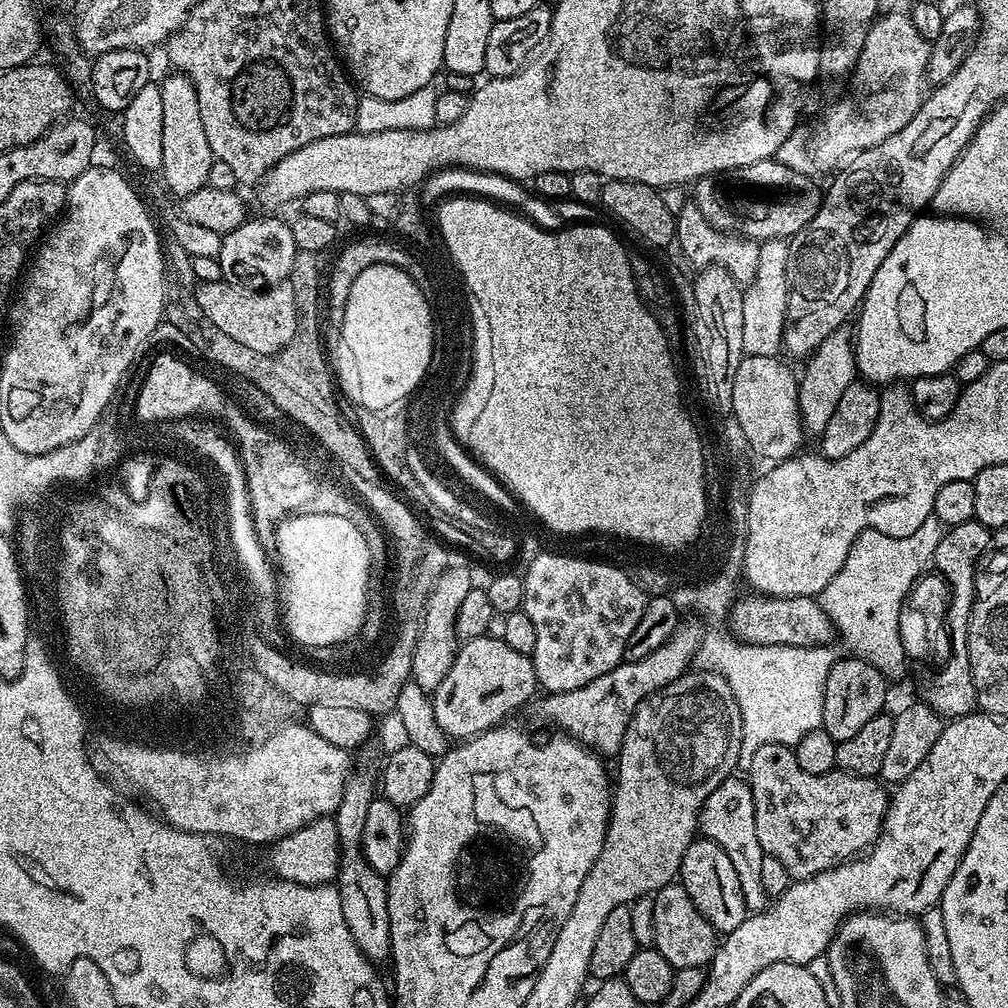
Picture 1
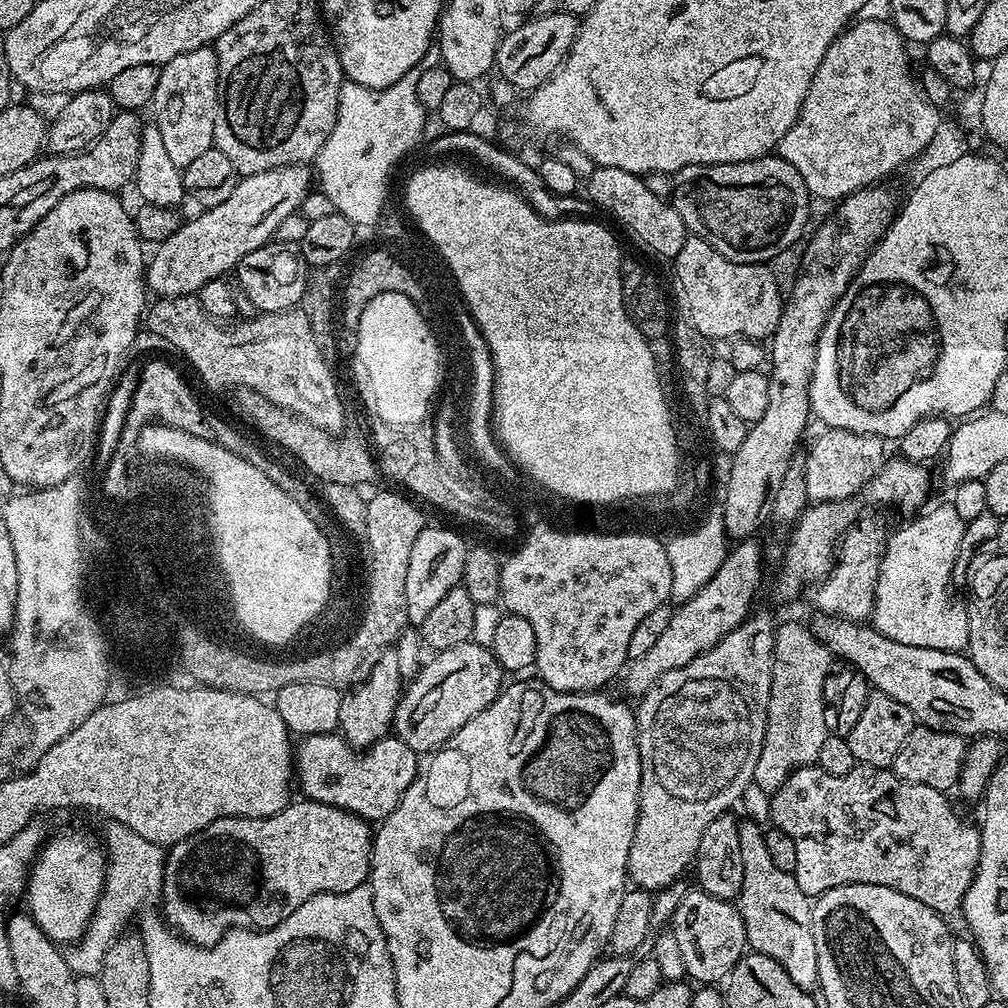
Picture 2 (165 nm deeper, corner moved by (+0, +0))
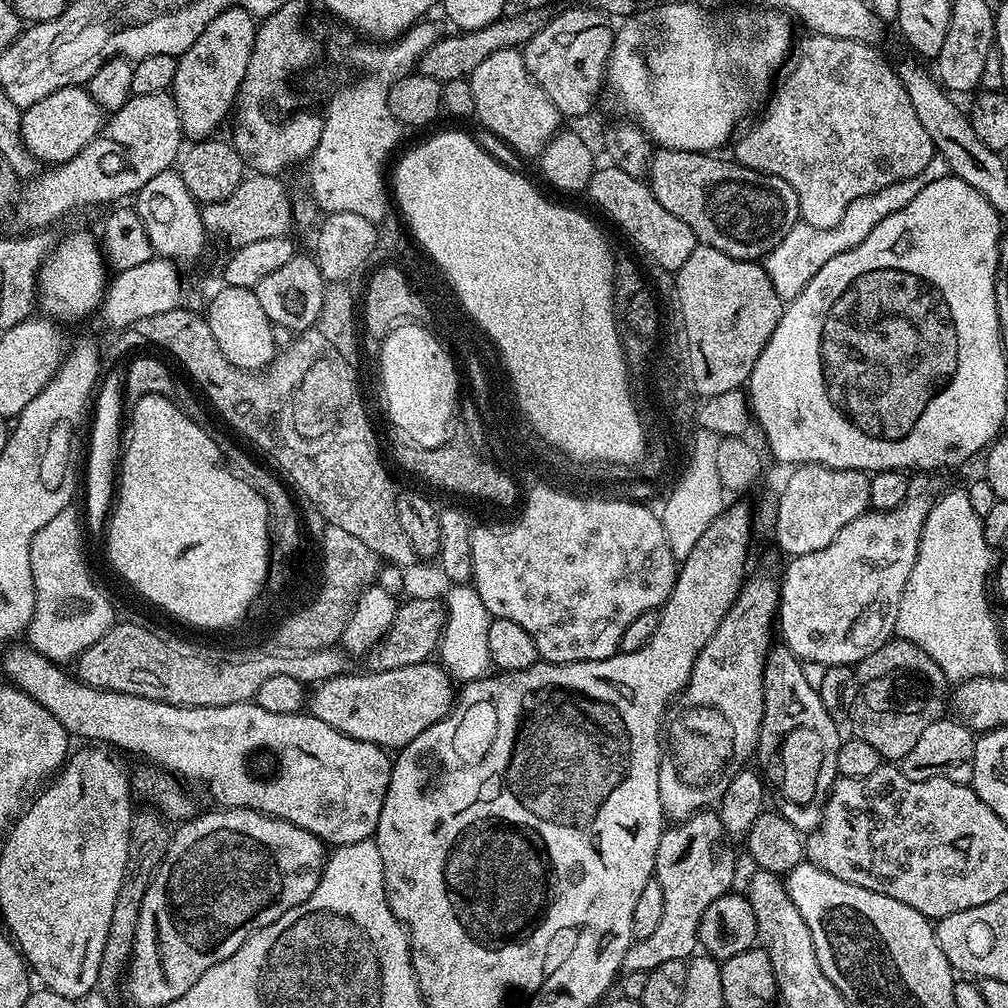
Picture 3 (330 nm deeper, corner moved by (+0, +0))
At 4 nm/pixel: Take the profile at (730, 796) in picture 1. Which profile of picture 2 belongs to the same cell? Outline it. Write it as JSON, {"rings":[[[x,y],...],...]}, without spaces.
{"rings":[[[746,819],[738,830],[738,842],[742,850],[742,890],[738,897],[738,907],[742,922],[746,926],[748,948],[753,952],[761,952],[774,958],[774,962],[778,962],[778,966],[782,966],[782,970],[786,970],[786,974],[790,974],[794,986],[798,986],[803,992],[812,992],[820,982],[818,950],[814,950],[814,930],[812,929],[813,901],[802,890],[802,886],[798,886],[793,873],[778,870],[778,866],[774,866],[770,853],[766,851],[764,834],[763,827],[759,828],[754,821]]]}

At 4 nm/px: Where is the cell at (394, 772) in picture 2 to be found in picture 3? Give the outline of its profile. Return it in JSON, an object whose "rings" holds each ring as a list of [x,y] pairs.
{"rings":[[[13,643],[8,650],[4,656],[7,679],[21,692],[34,698],[34,702],[50,710],[50,714],[62,722],[69,737],[81,736],[84,742],[99,742],[116,750],[126,748],[130,752],[141,752],[160,767],[157,769],[181,781],[201,780],[220,808],[249,808],[264,812],[294,826],[302,826],[302,830],[310,830],[310,834],[328,846],[353,844],[375,837],[382,802],[386,802],[386,790],[390,786],[393,761],[393,757],[380,745],[350,738],[303,711],[270,714],[270,710],[262,710],[262,706],[255,702],[187,708],[142,698],[138,694],[107,692],[77,680],[71,671],[63,672],[57,661],[46,658],[27,643]]]}

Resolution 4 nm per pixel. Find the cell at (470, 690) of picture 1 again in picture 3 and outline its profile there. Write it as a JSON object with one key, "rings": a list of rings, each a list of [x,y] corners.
{"rings":[[[425,662],[414,666],[402,666],[398,670],[386,670],[385,672],[369,672],[360,670],[357,676],[345,674],[335,676],[329,680],[323,680],[315,685],[310,696],[310,712],[326,726],[346,734],[350,738],[358,738],[362,742],[378,744],[385,750],[399,750],[406,747],[422,730],[434,726],[442,717],[447,716],[454,707],[454,681],[448,675],[447,668],[436,662]]]}

